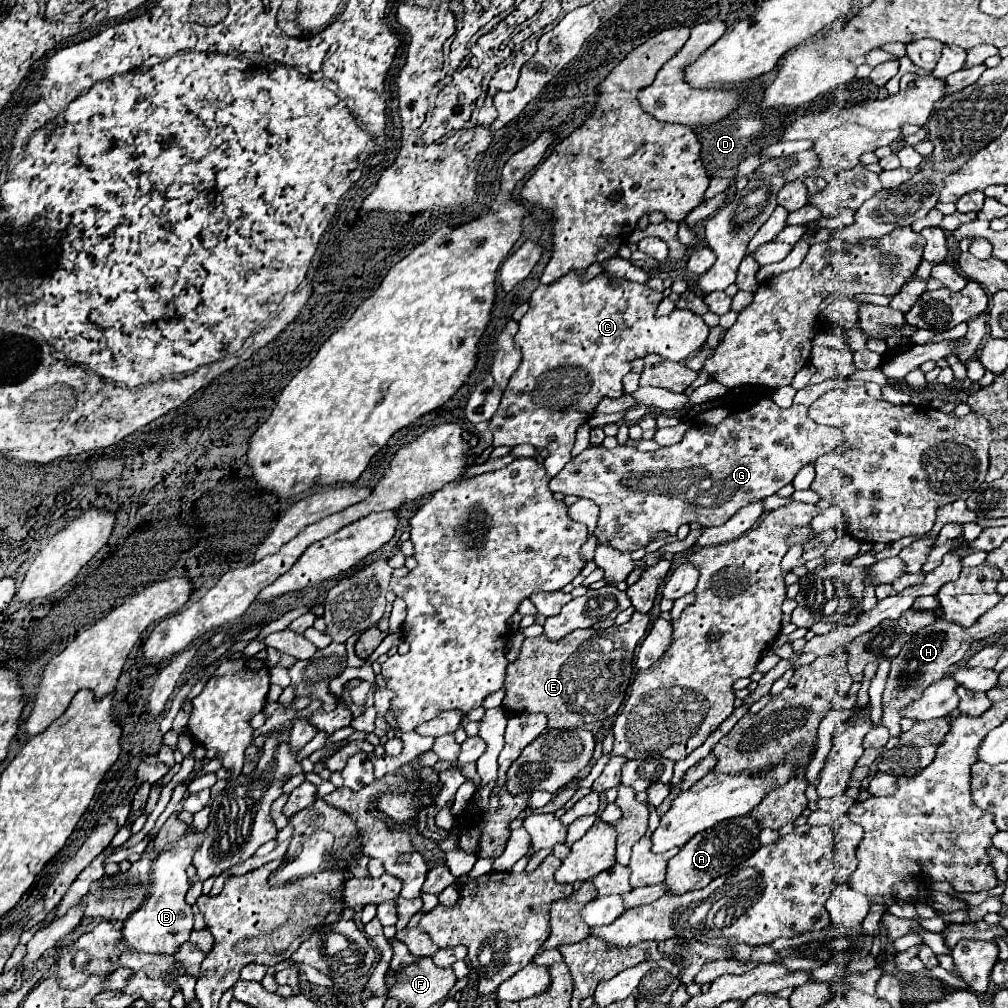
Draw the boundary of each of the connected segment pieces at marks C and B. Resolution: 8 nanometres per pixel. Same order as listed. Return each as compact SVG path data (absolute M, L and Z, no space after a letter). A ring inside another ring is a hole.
M573 270L553 284L539 284L537 290L531 294L529 310L521 318L519 332L513 338L515 346L519 346L523 354L523 360L519 364L519 370L515 370L515 374L509 378L499 408L489 420L493 446L513 448L527 442L535 448L543 448L549 452L549 456L543 460L543 468L547 470L547 474L555 476L557 472L561 472L563 466L571 460L577 426L591 418L593 408L603 396L621 398L621 380L631 370L629 362L633 358L654 353L667 360L685 360L691 352L699 350L705 344L709 326L699 314L675 308L671 314L655 318L657 302L661 302L661 294L649 290L647 286L623 280L611 282L605 274L583 282L583 274ZM539 316L551 316L551 326L545 324Z
M189 832L177 842L171 844L169 850L163 850L157 860L153 862L153 884L149 898L137 908L131 918L127 918L123 926L125 944L135 948L137 952L163 952L173 954L183 942L189 940L189 932L193 930L193 910L185 900L189 890L187 868L193 862L195 850L199 850L199 842L207 836L205 832Z

